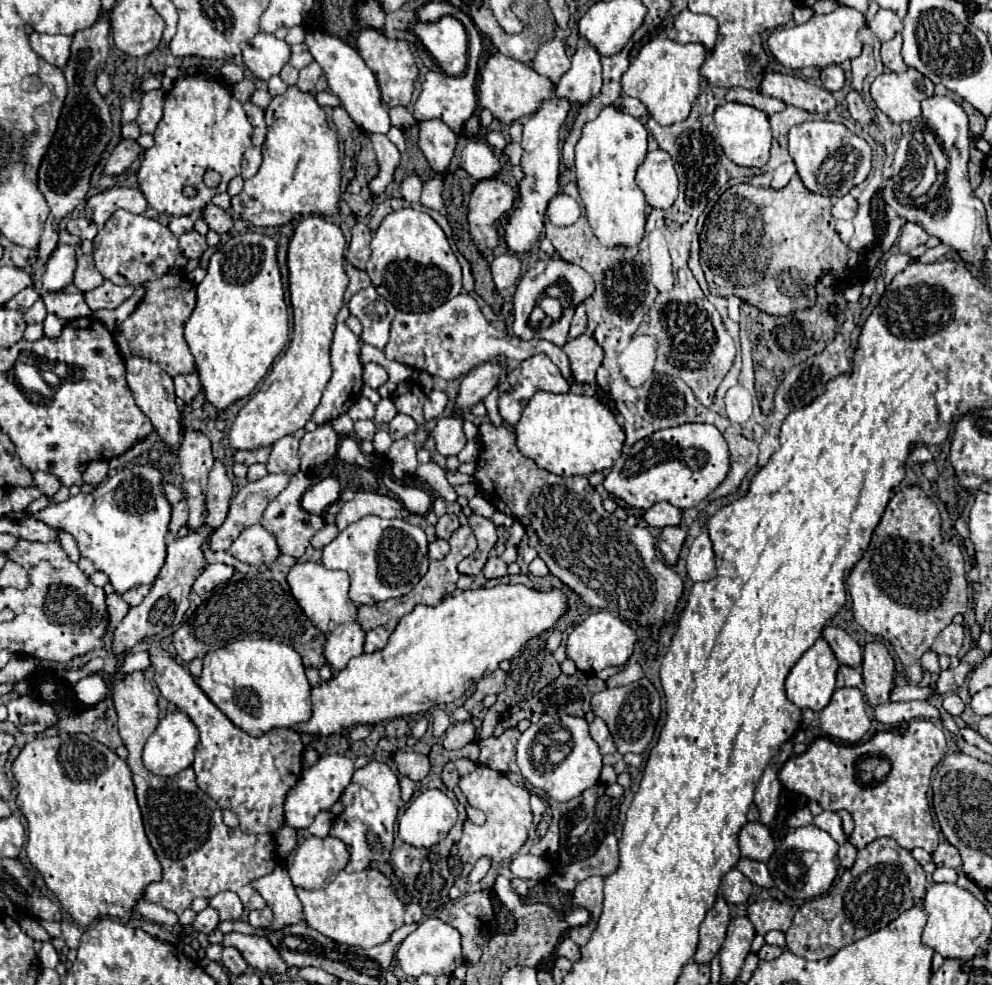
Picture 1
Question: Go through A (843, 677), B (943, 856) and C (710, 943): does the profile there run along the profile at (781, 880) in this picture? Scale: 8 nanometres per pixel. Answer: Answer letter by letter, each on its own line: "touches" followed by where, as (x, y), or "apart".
A: apart
B: apart
C: apart

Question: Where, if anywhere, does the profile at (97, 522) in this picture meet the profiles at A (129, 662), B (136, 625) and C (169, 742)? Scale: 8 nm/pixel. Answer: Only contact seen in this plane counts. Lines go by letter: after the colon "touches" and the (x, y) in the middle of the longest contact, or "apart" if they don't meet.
A: apart
B: touches (161, 564)
C: apart

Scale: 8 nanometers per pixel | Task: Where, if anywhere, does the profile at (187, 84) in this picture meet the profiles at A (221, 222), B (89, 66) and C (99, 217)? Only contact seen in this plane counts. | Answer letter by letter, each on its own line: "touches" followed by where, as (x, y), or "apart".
A: touches (204, 207)
B: apart
C: touches (144, 198)

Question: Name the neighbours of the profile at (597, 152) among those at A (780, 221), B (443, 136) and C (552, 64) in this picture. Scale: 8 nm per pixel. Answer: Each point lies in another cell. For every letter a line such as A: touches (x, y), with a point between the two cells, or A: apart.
A: apart
B: apart
C: apart

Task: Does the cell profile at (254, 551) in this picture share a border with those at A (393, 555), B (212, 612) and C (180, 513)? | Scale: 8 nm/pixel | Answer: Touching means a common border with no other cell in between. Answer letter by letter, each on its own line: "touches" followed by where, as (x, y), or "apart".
A: apart
B: touches (263, 566)
C: apart

